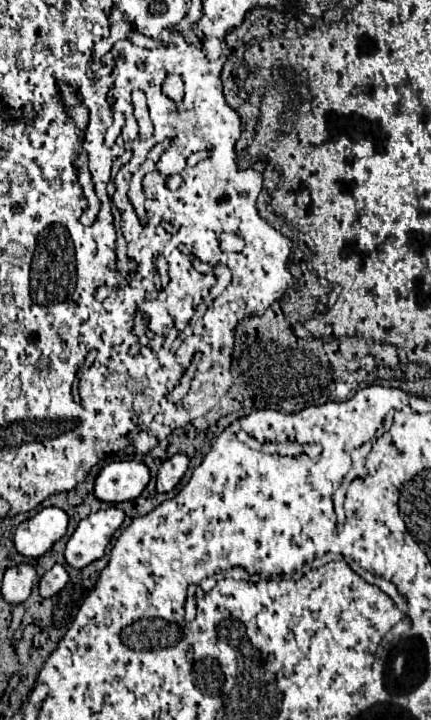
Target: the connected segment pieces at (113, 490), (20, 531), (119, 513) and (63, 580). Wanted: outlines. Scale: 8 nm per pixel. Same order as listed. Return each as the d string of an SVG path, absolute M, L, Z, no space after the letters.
M139 461L109 463L95 481L95 497L107 503L121 503L135 499L147 487L151 475L149 467Z
M45 507L23 521L13 535L15 549L25 557L41 557L67 531L67 513L59 507Z
M119 507L99 509L85 517L65 547L65 561L75 569L83 569L85 565L101 559L123 519L125 513Z
M53 565L51 571L47 571L41 581L39 581L39 593L43 597L53 597L57 595L69 581L69 573L63 565Z

